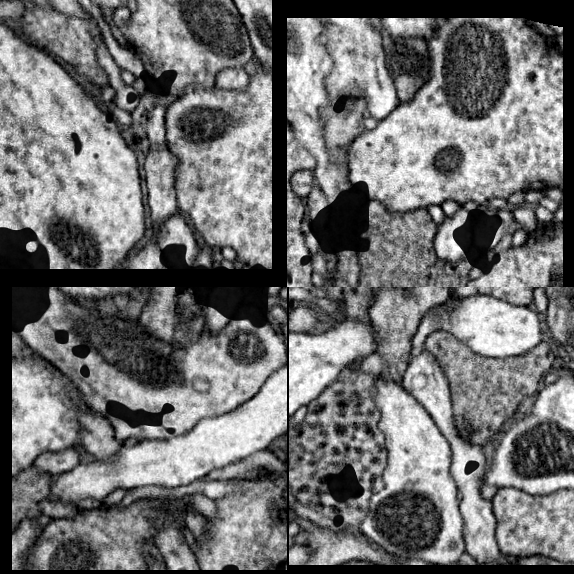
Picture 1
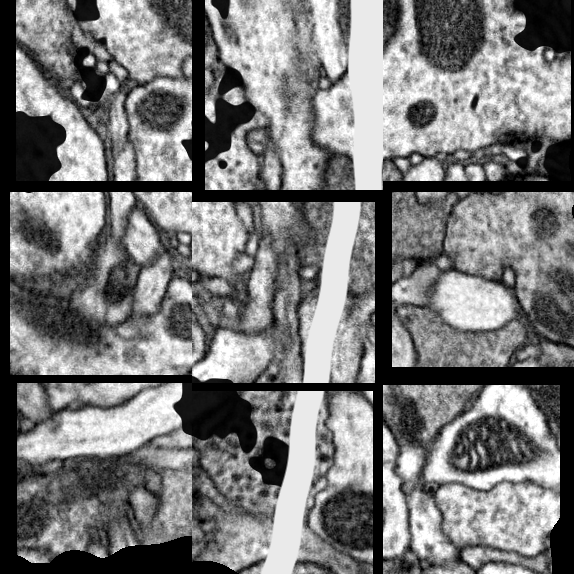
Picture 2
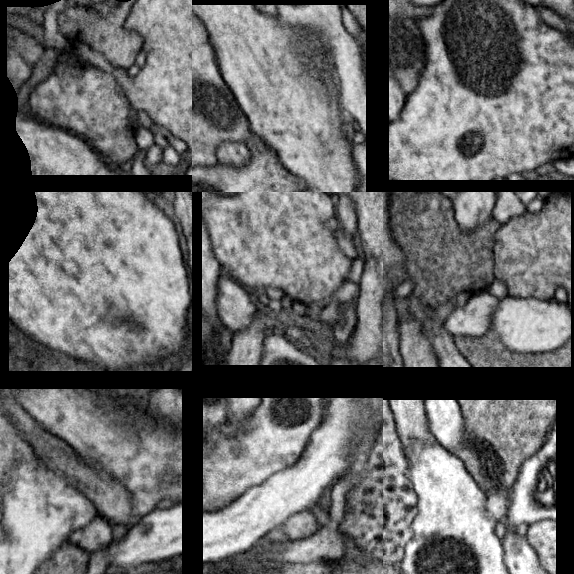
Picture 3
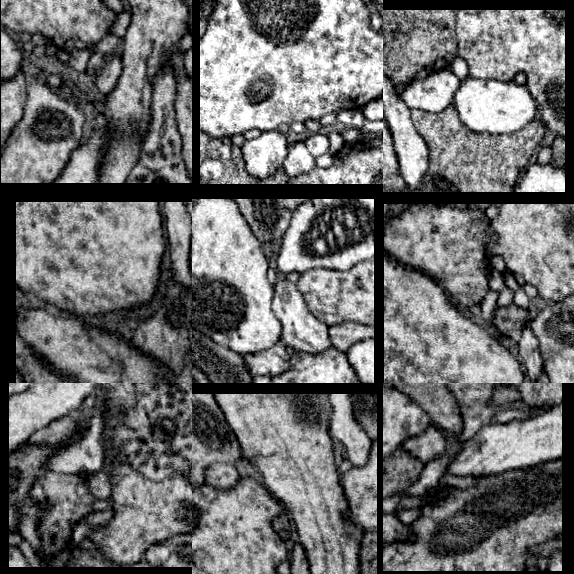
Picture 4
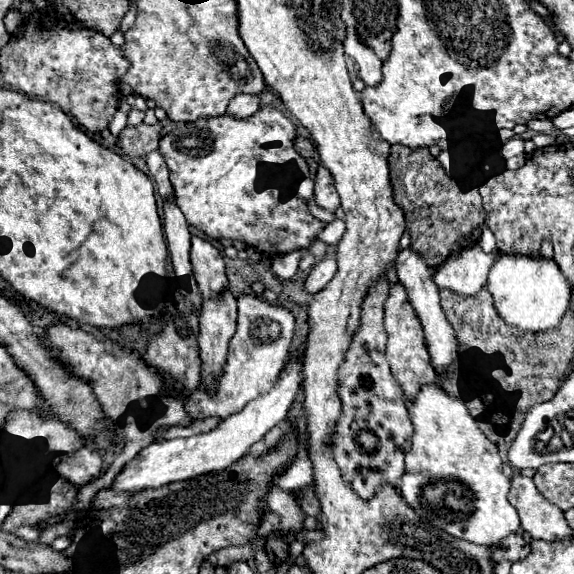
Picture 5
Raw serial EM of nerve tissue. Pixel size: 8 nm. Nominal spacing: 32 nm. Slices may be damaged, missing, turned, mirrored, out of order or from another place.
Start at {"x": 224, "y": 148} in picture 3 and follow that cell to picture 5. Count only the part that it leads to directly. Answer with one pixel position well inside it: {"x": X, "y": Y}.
{"x": 243, "y": 106}

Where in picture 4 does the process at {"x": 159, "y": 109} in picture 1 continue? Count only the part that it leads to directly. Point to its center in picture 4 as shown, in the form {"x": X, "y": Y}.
{"x": 529, "y": 348}

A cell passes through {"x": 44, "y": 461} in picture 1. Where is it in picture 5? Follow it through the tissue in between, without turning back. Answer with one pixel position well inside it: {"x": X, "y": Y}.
{"x": 82, "y": 468}

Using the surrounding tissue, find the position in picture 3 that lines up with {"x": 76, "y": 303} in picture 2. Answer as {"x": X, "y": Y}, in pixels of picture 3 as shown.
{"x": 156, "y": 399}

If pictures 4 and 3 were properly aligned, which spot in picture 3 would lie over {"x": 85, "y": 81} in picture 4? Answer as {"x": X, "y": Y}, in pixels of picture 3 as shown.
{"x": 322, "y": 330}

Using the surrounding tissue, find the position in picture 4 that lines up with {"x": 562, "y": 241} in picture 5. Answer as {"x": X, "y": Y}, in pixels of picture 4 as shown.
{"x": 536, "y": 72}

